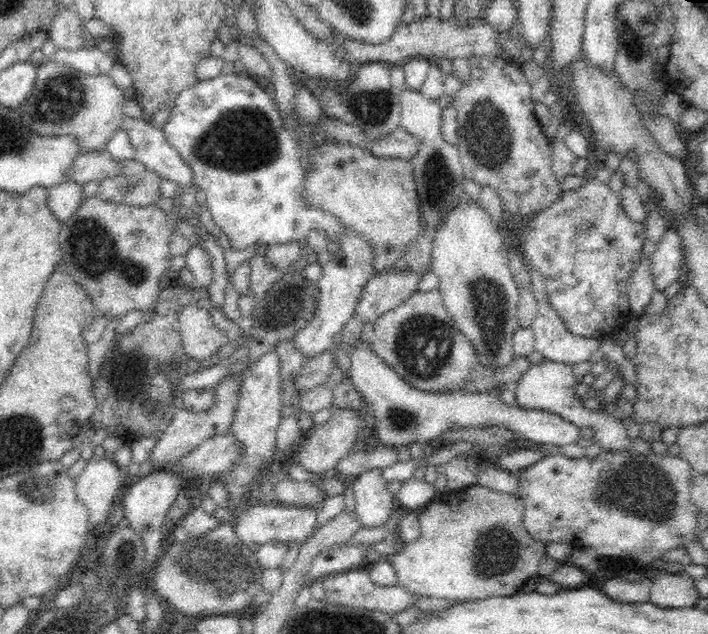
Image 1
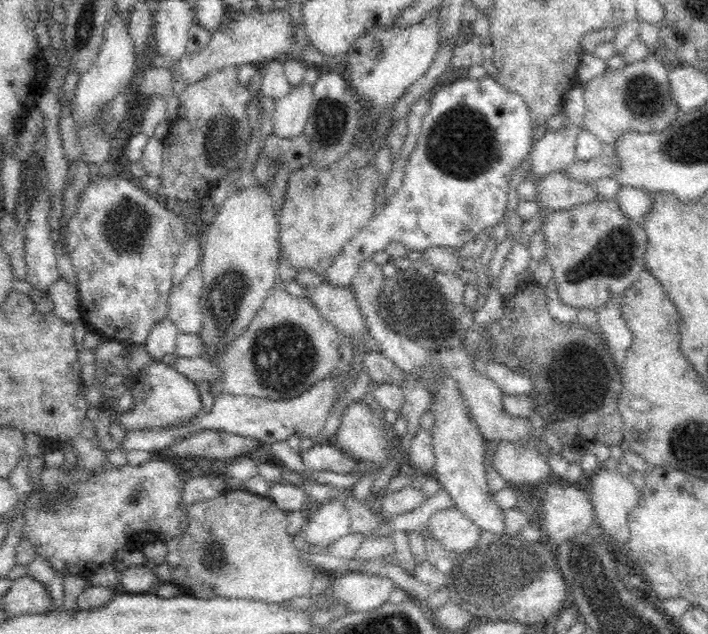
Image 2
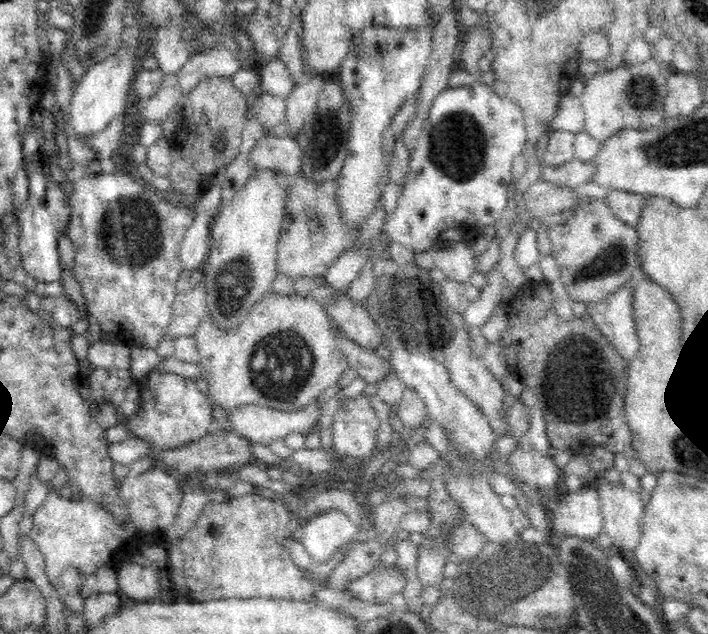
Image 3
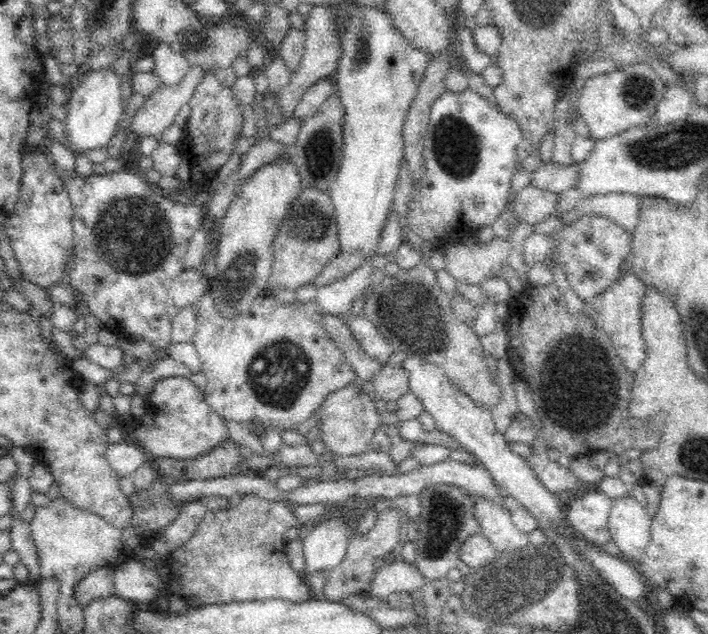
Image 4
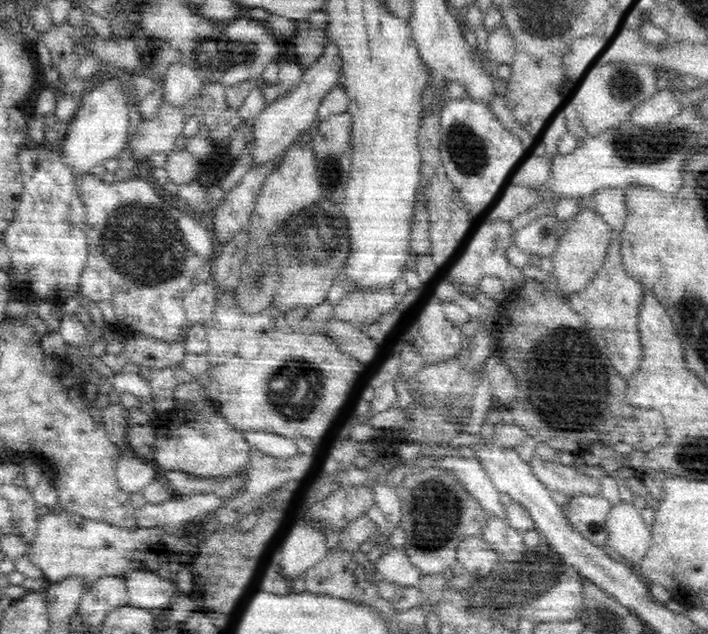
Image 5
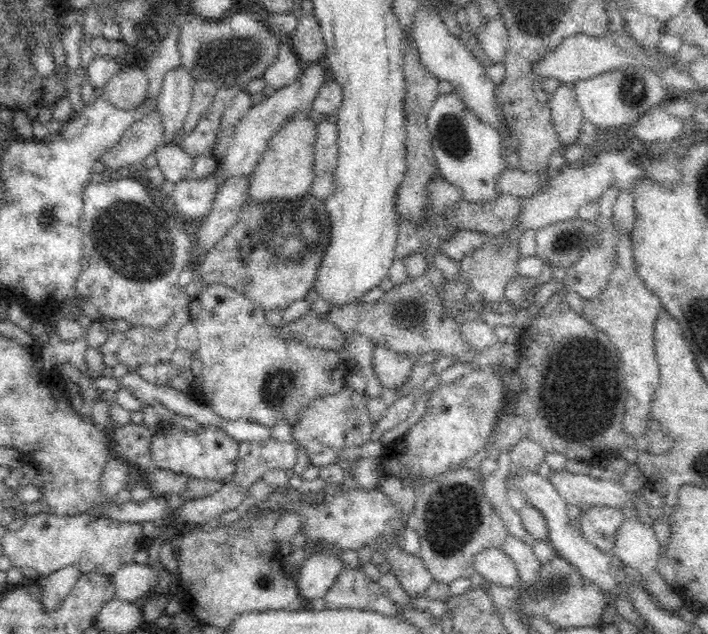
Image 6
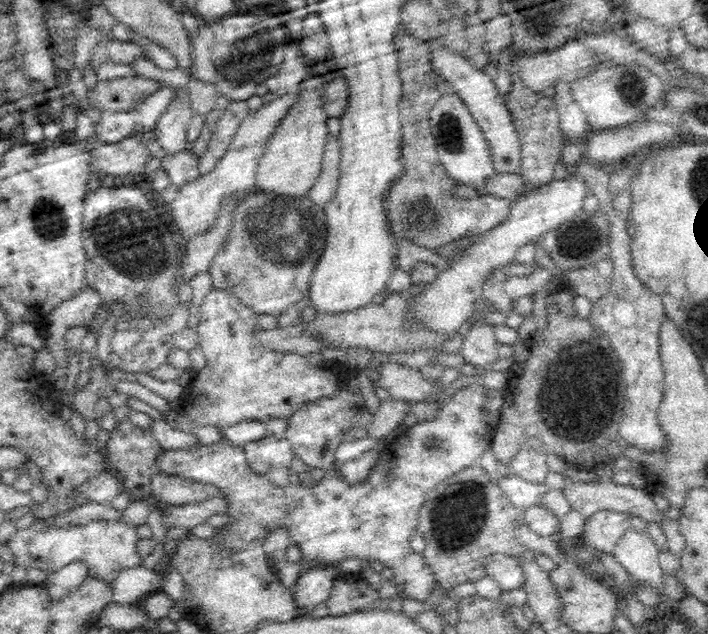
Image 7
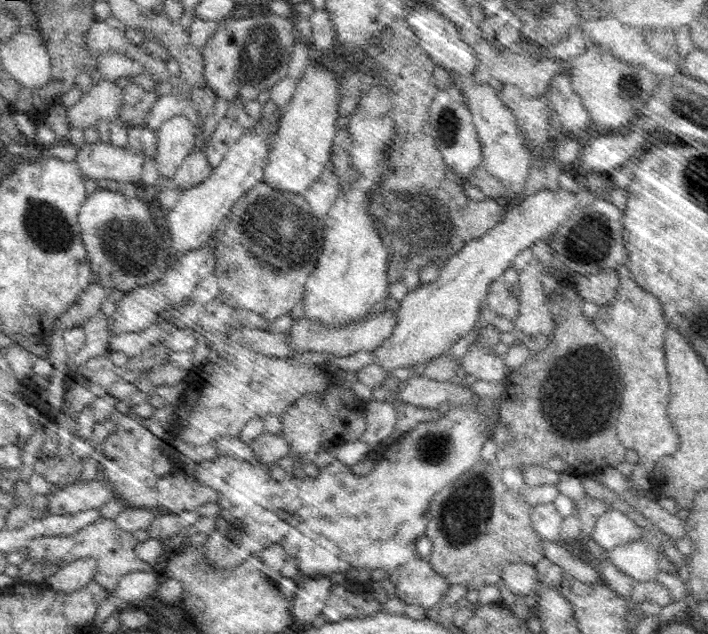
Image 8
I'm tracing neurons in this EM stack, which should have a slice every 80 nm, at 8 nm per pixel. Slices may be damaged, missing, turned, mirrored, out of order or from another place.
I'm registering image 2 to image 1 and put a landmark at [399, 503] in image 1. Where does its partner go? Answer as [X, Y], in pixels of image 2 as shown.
[308, 503]

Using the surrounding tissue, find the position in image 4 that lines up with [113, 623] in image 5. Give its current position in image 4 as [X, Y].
[99, 615]

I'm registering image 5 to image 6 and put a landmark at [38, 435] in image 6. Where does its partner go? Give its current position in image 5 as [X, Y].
[45, 439]

